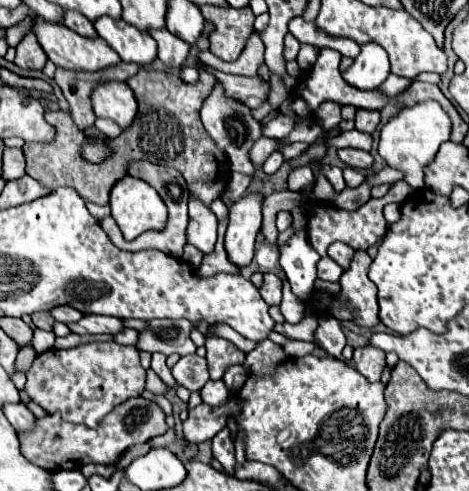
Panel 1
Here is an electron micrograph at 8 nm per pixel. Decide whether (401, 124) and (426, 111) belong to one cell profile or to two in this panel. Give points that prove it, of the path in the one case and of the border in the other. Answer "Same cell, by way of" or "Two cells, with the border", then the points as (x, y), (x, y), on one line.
Same cell, by way of (410, 115)

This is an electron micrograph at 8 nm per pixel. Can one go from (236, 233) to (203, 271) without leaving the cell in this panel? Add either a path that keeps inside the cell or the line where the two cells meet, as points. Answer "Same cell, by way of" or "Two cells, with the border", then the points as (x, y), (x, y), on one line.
Two cells, with the border (228, 219), (228, 226), (226, 229), (224, 245), (227, 254), (231, 259), (231, 262), (239, 266), (239, 268), (241, 269)

